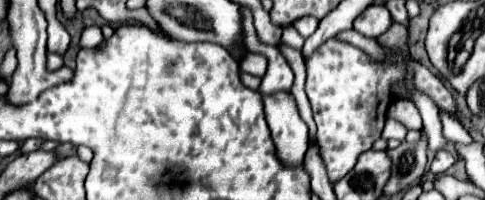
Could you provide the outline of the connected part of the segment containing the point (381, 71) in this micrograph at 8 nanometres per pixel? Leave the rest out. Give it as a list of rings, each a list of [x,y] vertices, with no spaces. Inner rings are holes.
[[[336,37],[322,43],[310,57],[304,59],[304,63],[306,63],[306,75],[308,75],[306,77],[306,95],[312,105],[314,121],[318,125],[320,157],[326,165],[326,171],[328,171],[328,177],[332,183],[338,181],[340,177],[344,177],[356,165],[358,155],[368,151],[372,147],[372,143],[376,139],[380,139],[388,105],[394,101],[390,87],[402,79],[406,79],[406,85],[410,89],[410,99],[420,109],[430,149],[436,153],[436,151],[444,149],[446,145],[454,145],[456,155],[460,157],[458,147],[462,143],[454,143],[444,137],[438,107],[434,105],[434,101],[430,101],[430,97],[412,89],[412,81],[406,75],[404,65],[376,63],[362,49],[358,49],[346,41],[340,41]]]

